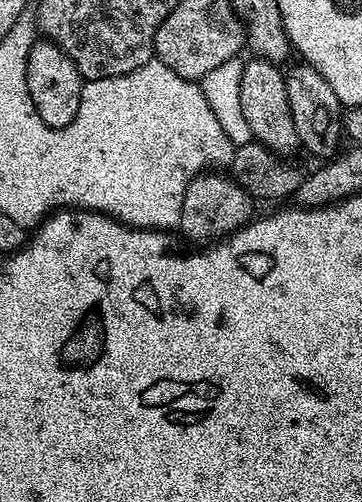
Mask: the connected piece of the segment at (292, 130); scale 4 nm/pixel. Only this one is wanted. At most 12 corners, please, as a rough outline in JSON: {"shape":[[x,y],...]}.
{"shape":[[263,59],[244,93],[255,140],[281,155],[304,149],[294,89]]}

